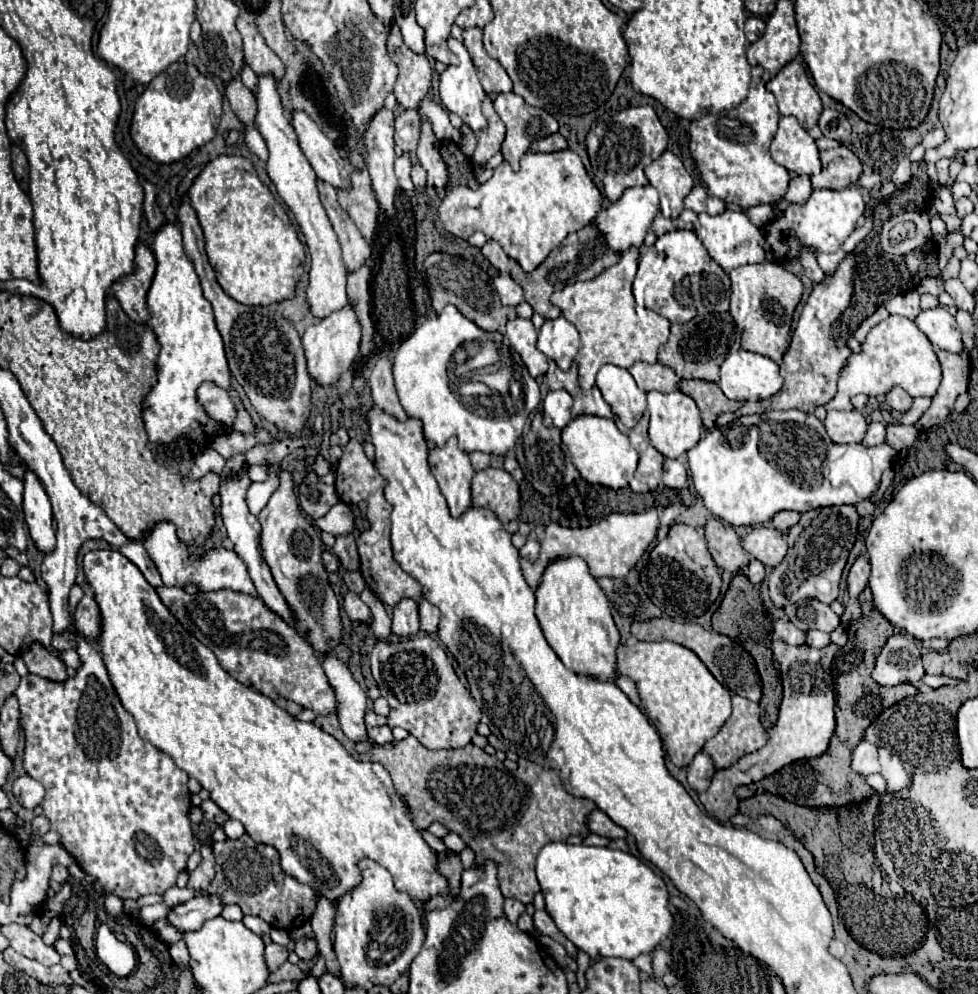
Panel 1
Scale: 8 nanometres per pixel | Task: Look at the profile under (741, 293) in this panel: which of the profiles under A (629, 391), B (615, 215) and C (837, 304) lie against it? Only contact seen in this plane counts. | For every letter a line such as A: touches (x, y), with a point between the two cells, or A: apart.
A: apart
B: apart
C: touches (787, 348)

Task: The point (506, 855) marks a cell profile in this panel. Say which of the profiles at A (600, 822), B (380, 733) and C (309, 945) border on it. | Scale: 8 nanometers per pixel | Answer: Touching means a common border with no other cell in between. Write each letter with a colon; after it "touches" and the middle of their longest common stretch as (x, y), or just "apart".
A: touches (587, 818)
B: touches (384, 745)
C: apart

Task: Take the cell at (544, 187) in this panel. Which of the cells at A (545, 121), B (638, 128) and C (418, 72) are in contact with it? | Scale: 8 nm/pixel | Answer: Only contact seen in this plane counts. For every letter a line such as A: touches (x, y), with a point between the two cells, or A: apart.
A: touches (518, 163)
B: touches (599, 185)
C: apart

